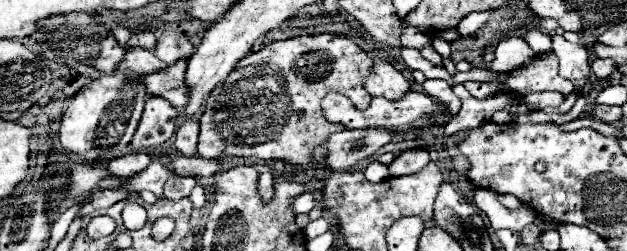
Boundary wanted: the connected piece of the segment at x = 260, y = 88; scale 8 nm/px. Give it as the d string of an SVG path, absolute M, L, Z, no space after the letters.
M316 34L316 36L298 36L298 38L288 38L288 40L278 40L278 42L272 42L268 46L264 46L262 50L258 52L250 52L240 64L246 64L242 70L238 70L238 80L232 82L230 86L226 86L222 90L222 94L212 100L208 104L208 108L204 110L204 114L200 116L200 142L198 142L198 154L204 156L204 158L222 158L222 156L248 156L248 158L260 158L260 160L282 160L282 162L288 162L292 166L300 166L300 168L306 168L306 170L318 170L318 168L312 168L312 152L324 144L324 140L328 140L328 136L336 134L340 128L340 124L332 124L324 118L324 114L320 112L320 100L328 94L328 92L338 92L338 94L344 94L348 96L356 108L364 110L368 108L372 96L366 92L364 88L364 80L368 76L368 72L372 70L372 58L356 44L352 42L350 38L346 36L340 36L340 34Z

